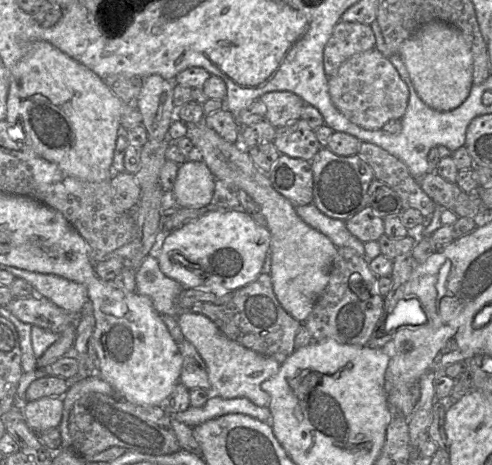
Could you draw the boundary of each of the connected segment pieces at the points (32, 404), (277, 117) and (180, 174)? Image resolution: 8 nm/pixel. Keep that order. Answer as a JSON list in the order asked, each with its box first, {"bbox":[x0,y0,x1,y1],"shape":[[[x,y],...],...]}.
[{"bbox":[24,396,63,432],"shape":[[[63,396],[44,397],[24,403],[24,417],[34,432],[58,428],[63,411]]]},{"bbox":[259,91,304,127],"shape":[[[272,91],[259,98],[266,107],[265,120],[273,127],[285,126],[301,117],[304,101],[290,91]]]},{"bbox":[172,161,216,208],"shape":[[[203,161],[179,165],[172,193],[181,208],[203,208],[212,203],[216,178]]]}]

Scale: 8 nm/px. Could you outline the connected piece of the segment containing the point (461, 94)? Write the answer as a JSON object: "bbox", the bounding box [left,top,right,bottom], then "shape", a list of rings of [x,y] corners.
{"bbox":[400,20,473,110],"shape":[[[434,20],[422,25],[403,41],[400,57],[417,94],[432,109],[454,110],[469,96],[473,87],[473,56],[465,36],[451,24]]]}

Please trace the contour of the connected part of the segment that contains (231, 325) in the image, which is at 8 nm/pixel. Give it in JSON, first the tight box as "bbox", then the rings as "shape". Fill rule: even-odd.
{"bbox":[189,273,302,363],"shape":[[[266,273],[236,290],[225,304],[196,303],[189,311],[208,317],[227,338],[280,363],[296,349],[294,340],[302,325],[283,309],[273,292],[271,277]]]}

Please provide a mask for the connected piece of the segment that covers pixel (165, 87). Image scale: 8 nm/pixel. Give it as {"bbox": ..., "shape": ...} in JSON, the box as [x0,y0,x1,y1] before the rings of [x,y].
{"bbox":[133,75,177,141],"shape":[[[148,75],[142,79],[141,91],[133,106],[142,116],[148,140],[162,141],[169,137],[169,127],[176,119],[177,111],[173,104],[173,89],[174,82],[160,75]]]}

